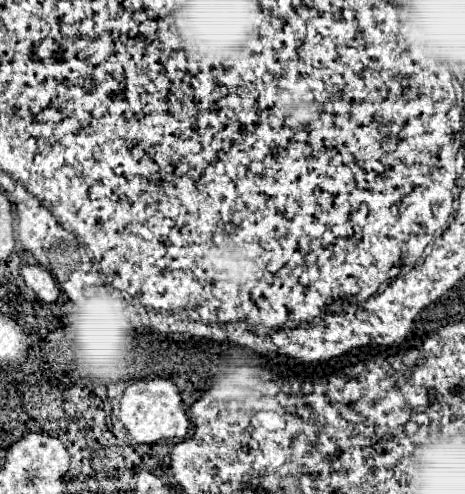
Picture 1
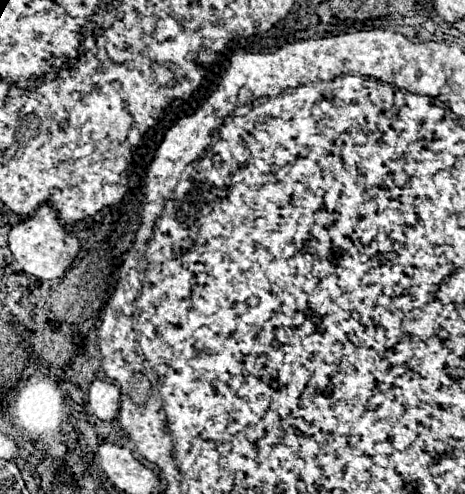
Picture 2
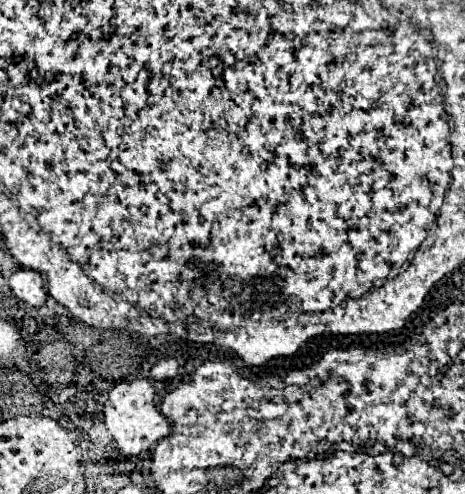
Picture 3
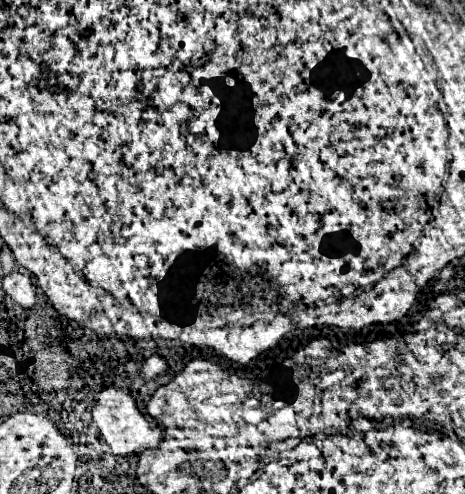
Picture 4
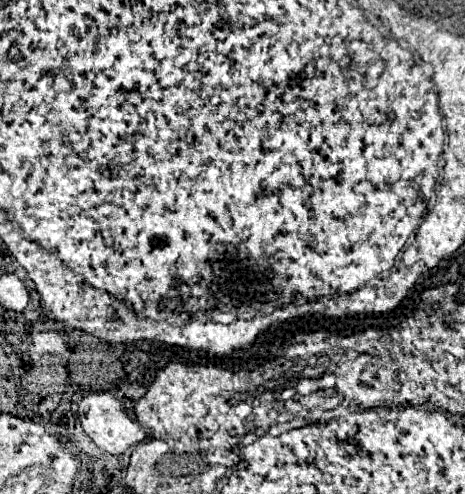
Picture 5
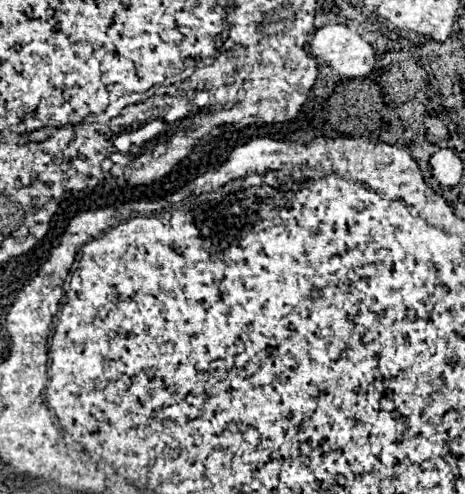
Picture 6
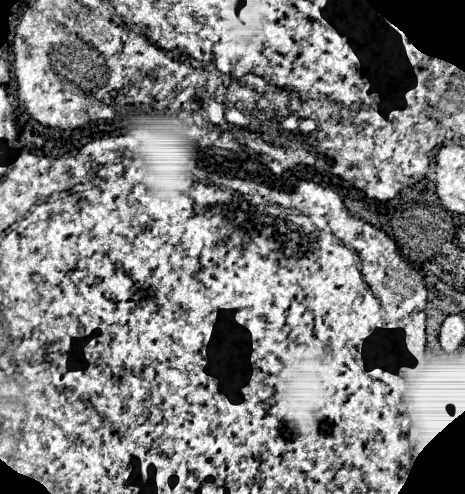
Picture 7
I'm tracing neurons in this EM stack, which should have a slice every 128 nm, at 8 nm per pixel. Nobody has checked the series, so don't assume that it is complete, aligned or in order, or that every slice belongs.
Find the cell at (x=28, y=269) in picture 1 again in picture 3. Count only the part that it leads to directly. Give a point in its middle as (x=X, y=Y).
(x=29, y=286)

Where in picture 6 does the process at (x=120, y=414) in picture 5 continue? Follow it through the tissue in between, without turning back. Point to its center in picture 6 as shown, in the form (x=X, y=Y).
(x=352, y=57)

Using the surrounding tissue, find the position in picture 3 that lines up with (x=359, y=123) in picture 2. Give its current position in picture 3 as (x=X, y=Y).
(x=402, y=195)

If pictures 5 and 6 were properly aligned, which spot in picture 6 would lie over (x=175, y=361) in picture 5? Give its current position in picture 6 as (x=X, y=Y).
(x=272, y=126)

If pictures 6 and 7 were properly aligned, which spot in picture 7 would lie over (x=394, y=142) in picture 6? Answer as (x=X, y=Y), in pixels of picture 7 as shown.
(x=423, y=278)

